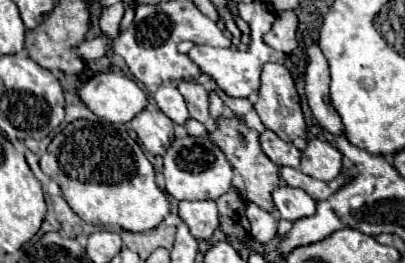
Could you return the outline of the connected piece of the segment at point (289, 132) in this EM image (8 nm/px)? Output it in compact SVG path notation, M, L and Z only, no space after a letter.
M266 63L262 69L262 85L260 85L260 93L254 101L254 109L258 111L258 117L262 119L264 127L274 131L282 141L290 143L296 137L304 137L306 135L306 125L304 125L304 117L302 117L302 109L300 109L300 99L292 81L292 73L278 63Z

